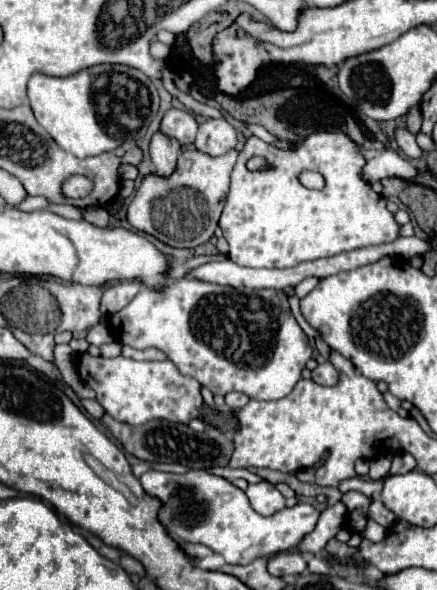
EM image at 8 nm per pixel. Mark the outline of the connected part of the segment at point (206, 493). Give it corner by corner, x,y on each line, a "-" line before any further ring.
148,470
140,476
146,494
158,498
162,508
158,520
166,532
184,542
204,544
224,556
228,564
250,564
260,556
288,550
310,534
318,522
318,510
310,504
298,502
292,508
282,508
274,516
260,516
250,506
246,494
226,478
214,476
208,470
188,470
184,474
166,474

